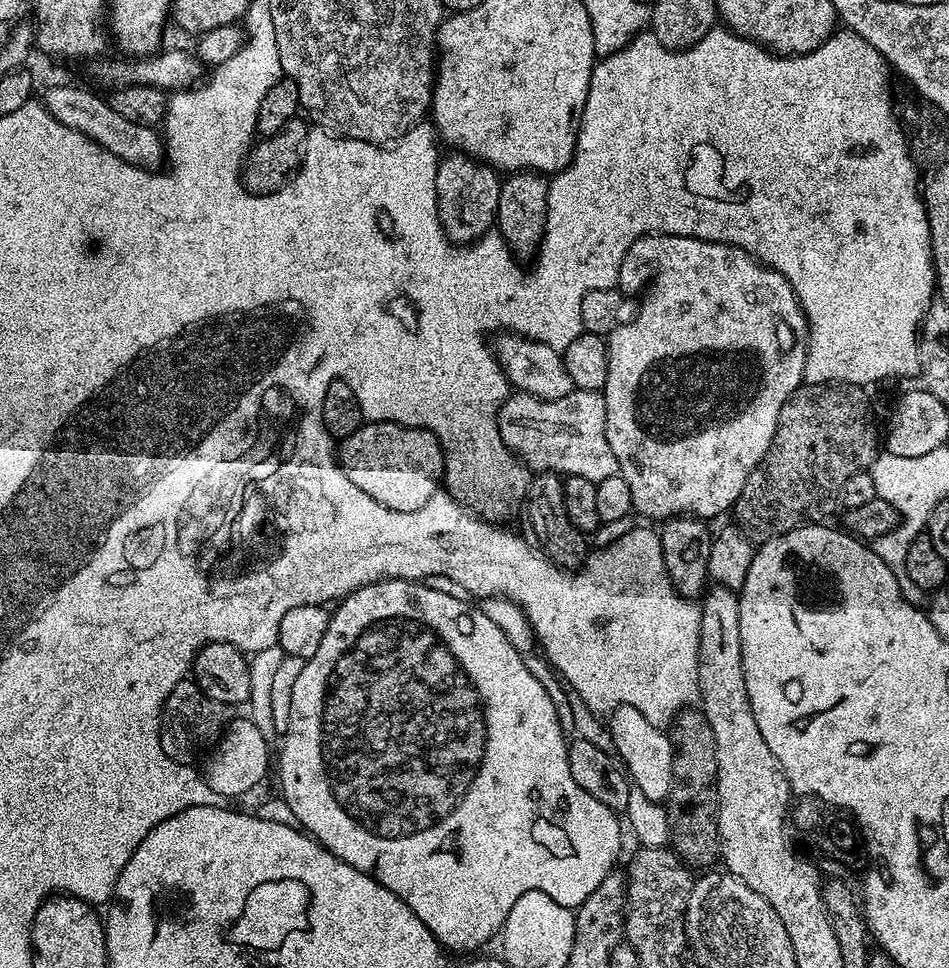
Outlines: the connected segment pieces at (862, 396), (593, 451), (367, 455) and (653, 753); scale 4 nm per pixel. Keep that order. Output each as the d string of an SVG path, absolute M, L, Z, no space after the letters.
M805 383L782 406L772 445L766 450L762 462L746 478L742 494L734 505L735 527L746 539L762 545L795 528L827 521L827 516L838 508L842 485L862 470L871 469L876 461L876 420L872 417L872 404L859 384L809 384Z
M574 390L566 398L539 400L517 391L504 401L498 419L502 442L533 473L555 472L597 482L619 473L618 458L606 442L606 402L600 392Z
M376 418L361 424L354 434L343 437L338 444L338 460L350 482L358 486L358 490L366 490L374 502L382 506L390 506L390 510L418 510L430 502L430 498L441 491L444 478L444 451L433 432L425 428L408 428L404 424L395 424Z
M619 704L607 717L608 732L614 738L616 756L622 765L629 781L648 799L657 802L668 800L672 789L672 741L667 731L655 728L646 722L646 714L642 710L634 710L634 706Z

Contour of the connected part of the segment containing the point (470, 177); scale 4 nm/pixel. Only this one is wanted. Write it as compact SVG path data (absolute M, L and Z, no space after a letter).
M459 150L445 155L436 171L436 205L440 225L454 244L474 244L487 232L493 231L498 210L498 194L502 176L491 164L477 160Z

